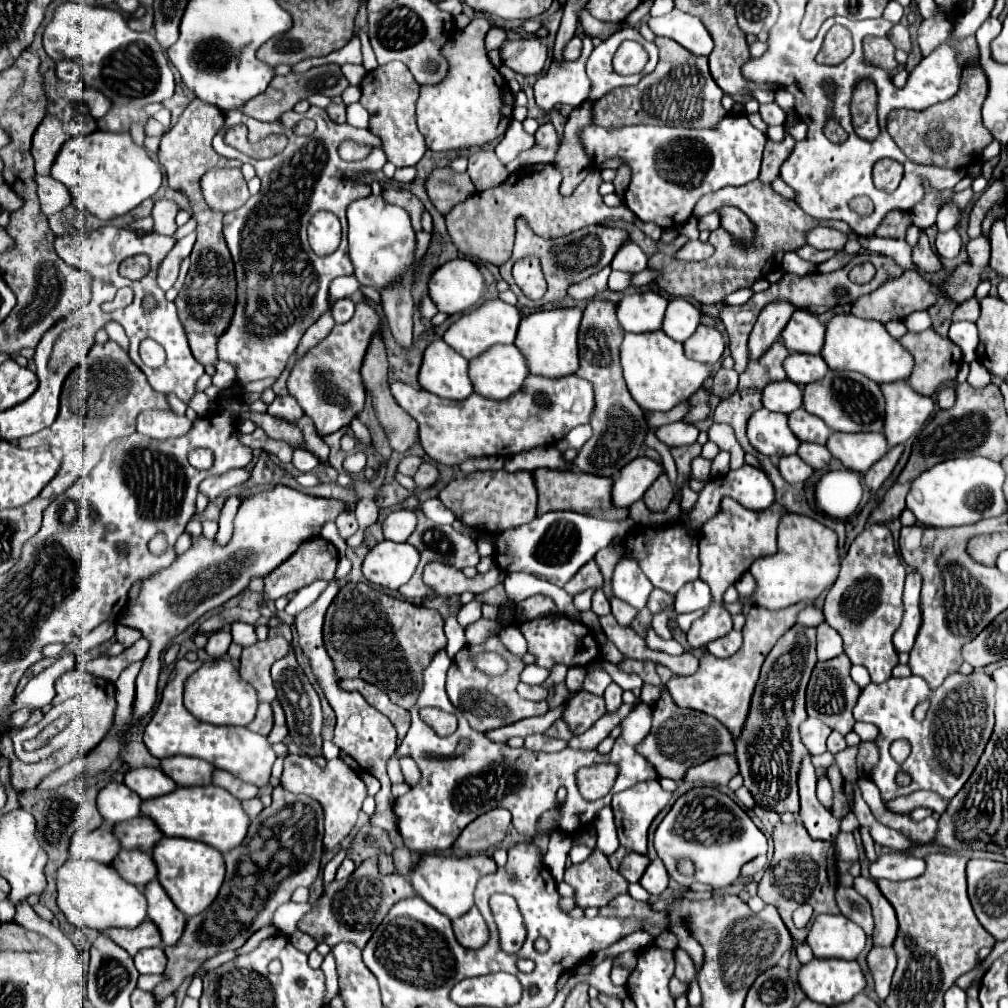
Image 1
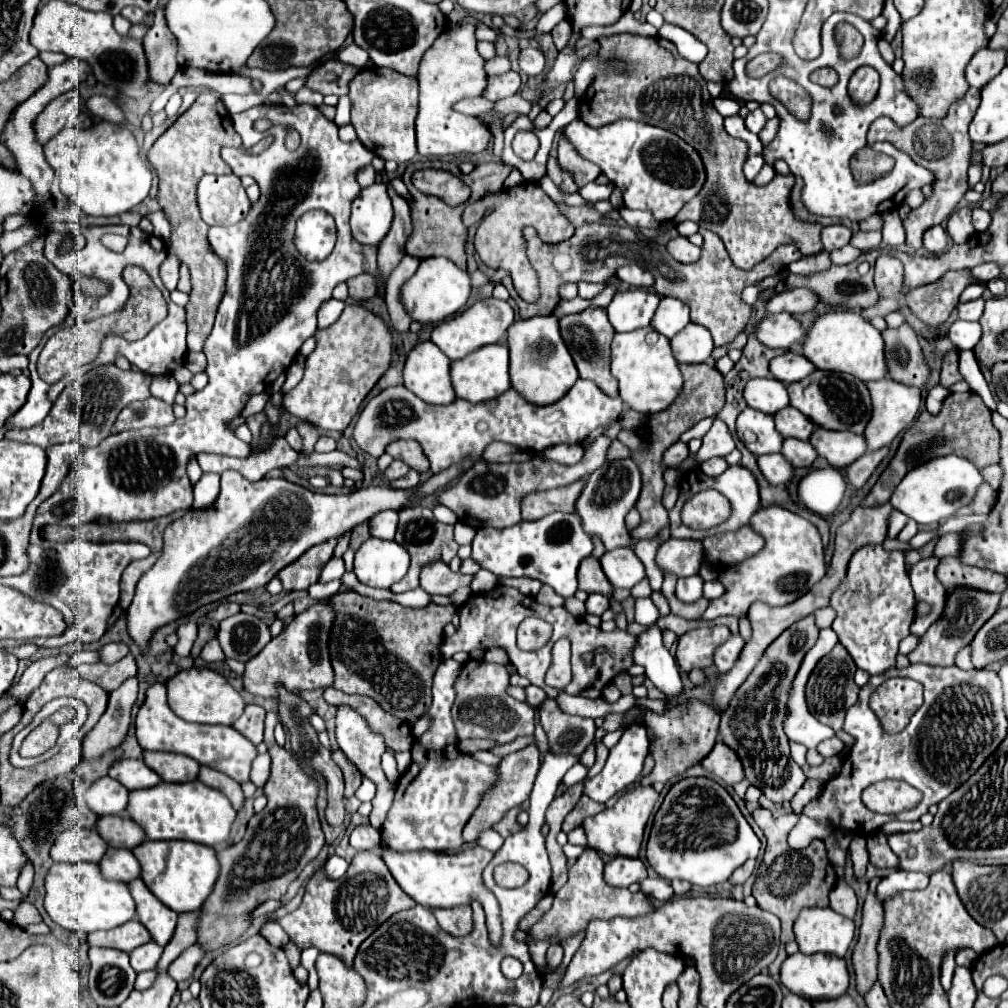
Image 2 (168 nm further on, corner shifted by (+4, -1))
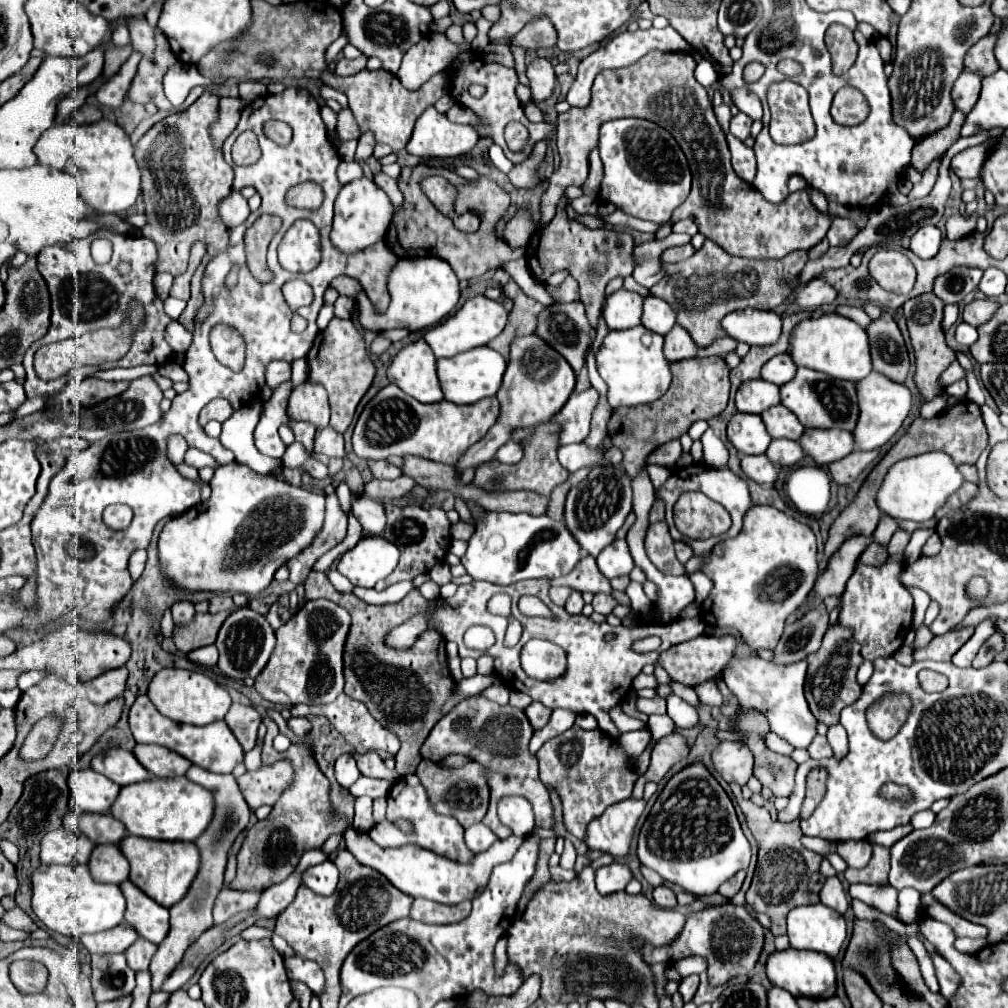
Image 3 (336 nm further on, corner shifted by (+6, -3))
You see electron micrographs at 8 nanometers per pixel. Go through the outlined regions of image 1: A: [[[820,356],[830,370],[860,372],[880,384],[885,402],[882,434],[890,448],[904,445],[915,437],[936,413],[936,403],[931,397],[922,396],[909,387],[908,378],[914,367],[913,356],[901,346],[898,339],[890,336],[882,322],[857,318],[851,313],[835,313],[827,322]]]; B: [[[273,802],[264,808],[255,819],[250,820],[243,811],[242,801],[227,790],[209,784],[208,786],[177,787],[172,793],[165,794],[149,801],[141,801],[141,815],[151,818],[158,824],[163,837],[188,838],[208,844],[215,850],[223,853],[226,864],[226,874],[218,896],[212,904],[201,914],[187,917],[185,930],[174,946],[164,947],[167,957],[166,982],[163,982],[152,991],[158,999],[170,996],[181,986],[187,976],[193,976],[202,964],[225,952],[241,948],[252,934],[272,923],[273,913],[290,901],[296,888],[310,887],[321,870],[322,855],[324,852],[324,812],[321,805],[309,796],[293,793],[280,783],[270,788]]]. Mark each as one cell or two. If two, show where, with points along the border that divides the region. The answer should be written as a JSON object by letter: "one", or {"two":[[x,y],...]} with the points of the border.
{"A":{"two":[[907,381],[896,379],[880,384]]},"B":{"two":[[251,820],[240,844],[223,853]]}}

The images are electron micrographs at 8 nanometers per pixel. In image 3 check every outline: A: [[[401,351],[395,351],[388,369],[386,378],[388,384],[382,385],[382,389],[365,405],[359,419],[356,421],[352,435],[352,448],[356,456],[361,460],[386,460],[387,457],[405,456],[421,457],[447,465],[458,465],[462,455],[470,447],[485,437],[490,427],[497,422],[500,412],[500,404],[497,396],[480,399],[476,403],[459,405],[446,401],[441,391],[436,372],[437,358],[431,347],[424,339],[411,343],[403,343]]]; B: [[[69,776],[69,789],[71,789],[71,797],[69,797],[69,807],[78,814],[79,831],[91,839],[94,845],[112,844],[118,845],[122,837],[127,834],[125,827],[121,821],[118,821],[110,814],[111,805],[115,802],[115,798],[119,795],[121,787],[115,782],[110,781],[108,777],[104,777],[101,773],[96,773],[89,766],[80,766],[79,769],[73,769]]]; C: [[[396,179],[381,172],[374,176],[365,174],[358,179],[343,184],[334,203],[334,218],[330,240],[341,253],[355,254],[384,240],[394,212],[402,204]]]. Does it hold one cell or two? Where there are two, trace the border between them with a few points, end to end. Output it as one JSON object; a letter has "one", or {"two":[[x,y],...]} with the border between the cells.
{"A":{"two":[[388,382],[390,381],[421,402],[436,402],[444,398]]},"B":{"two":[[77,813],[79,811],[109,813]]},"C":{"two":[[371,176],[372,180],[384,190],[396,209]]}}

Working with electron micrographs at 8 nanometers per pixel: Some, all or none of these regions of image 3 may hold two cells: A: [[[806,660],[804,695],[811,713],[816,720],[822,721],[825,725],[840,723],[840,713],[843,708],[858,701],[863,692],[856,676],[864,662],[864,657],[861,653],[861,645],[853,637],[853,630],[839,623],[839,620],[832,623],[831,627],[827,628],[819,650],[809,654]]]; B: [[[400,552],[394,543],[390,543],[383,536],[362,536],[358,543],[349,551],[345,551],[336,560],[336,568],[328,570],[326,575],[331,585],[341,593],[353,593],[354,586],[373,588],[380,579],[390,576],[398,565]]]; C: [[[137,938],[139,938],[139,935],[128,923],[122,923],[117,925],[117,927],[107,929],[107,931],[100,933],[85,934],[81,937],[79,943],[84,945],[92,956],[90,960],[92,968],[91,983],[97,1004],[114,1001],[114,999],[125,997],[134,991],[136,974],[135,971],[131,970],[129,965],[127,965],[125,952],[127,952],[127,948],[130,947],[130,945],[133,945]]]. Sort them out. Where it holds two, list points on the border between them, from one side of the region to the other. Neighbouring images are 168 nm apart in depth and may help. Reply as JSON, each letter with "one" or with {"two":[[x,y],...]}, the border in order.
{"A":"one","B":{"two":[[335,568],[345,577],[353,586]]},"C":{"two":[[124,954],[96,953],[92,956]]}}

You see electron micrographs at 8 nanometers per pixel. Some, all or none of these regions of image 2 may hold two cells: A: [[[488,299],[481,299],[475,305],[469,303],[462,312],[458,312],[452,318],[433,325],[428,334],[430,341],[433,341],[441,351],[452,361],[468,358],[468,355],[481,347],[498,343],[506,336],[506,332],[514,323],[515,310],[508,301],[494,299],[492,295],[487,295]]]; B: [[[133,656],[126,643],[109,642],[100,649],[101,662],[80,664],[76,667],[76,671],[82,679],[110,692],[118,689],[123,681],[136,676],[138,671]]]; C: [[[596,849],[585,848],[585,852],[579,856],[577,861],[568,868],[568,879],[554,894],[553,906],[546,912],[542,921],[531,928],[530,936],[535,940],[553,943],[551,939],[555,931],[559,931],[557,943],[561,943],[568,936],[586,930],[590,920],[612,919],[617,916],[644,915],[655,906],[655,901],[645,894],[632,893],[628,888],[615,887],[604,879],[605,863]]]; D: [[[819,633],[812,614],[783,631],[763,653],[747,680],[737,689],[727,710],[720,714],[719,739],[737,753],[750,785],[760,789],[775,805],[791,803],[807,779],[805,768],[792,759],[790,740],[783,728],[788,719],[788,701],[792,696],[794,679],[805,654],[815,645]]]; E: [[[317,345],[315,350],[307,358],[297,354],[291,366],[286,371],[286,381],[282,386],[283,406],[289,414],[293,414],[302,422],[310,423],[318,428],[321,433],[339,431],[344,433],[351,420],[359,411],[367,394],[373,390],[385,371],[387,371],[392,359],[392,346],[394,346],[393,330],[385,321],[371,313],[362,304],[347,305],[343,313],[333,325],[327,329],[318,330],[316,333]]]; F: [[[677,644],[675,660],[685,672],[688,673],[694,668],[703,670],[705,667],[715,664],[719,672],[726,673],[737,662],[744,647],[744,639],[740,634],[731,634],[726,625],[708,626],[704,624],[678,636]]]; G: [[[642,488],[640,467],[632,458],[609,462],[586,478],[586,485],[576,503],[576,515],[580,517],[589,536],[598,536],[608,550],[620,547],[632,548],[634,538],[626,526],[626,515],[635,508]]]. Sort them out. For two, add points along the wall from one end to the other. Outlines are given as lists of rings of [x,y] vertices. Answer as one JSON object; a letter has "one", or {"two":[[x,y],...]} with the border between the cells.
{"A":"one","B":{"two":[[129,653],[115,662],[101,662]]},"C":"one","D":"one","E":{"two":[[306,358],[303,364],[302,376],[283,395]]},"F":{"two":[[732,634],[714,649],[714,663]]},"G":"one"}

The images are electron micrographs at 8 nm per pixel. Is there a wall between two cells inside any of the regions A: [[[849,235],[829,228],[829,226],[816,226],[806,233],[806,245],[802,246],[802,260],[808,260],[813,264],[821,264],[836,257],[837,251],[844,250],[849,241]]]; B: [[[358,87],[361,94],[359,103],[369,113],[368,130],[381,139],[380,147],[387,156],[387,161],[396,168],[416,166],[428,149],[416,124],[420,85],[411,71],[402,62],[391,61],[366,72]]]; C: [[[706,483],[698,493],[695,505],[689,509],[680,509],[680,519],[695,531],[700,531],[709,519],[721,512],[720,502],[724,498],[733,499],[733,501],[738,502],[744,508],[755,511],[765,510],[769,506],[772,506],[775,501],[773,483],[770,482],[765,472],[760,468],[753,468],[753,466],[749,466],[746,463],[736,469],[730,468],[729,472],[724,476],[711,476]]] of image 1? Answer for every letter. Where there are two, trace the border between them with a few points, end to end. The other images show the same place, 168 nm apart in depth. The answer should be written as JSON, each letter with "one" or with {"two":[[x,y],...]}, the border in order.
{"A":{"two":[[806,245],[810,244],[819,250],[830,248],[836,251]]},"B":"one","C":"one"}

